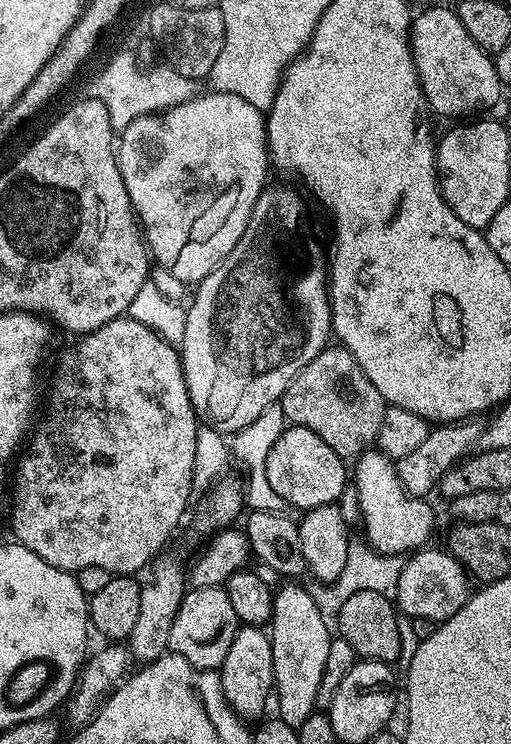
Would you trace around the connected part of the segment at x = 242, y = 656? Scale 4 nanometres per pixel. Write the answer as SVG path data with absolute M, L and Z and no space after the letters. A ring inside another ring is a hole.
M240 626L234 634L234 642L230 642L230 650L226 650L226 658L218 669L220 685L224 701L235 715L245 721L252 722L255 716L265 715L264 707L269 706L273 695L274 661L271 654L271 638L260 626Z

